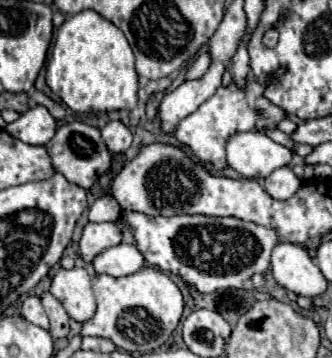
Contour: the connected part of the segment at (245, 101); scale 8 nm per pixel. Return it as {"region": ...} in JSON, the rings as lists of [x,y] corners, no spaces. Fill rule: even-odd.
{"region":[[[248,79],[246,91],[240,91],[234,83],[228,89],[218,89],[208,101],[204,101],[192,115],[182,119],[182,127],[176,127],[176,139],[182,145],[188,145],[200,161],[212,163],[216,169],[226,165],[226,139],[238,131],[262,131],[266,127],[276,127],[284,119],[284,111],[272,105],[262,95],[262,85]]]}

